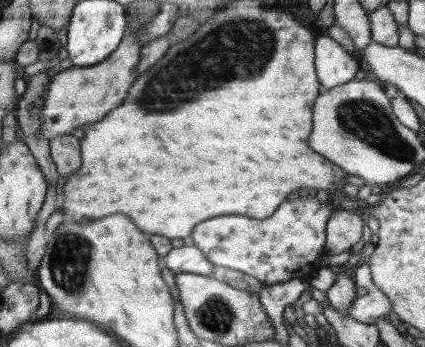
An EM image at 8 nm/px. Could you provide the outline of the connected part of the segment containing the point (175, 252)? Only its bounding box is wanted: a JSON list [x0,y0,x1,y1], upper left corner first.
[162,245,213,277]

